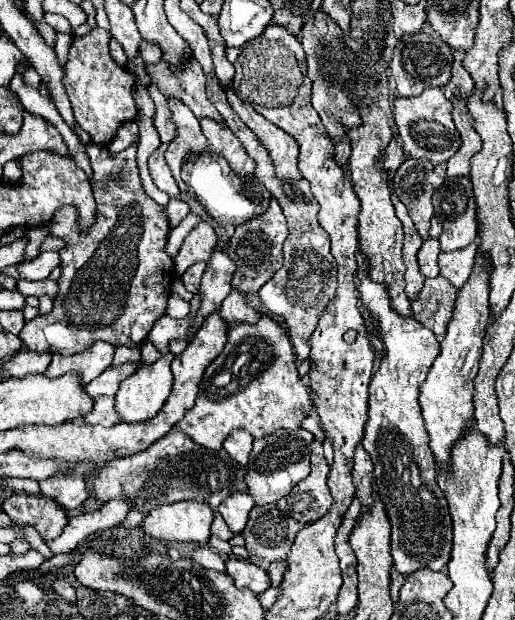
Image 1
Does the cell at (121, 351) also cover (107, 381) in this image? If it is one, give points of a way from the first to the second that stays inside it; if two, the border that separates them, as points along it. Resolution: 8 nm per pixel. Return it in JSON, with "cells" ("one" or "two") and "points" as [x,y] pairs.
{"cells":"two","points":[[112,365],[120,366],[120,364],[125,363],[138,363],[139,359],[141,359]]}

